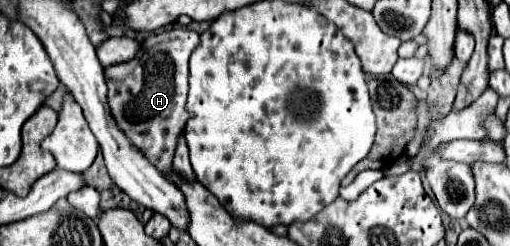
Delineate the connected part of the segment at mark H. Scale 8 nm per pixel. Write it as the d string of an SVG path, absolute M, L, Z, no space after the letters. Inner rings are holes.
M177 27L147 37L131 61L105 67L105 81L109 87L107 101L117 125L121 125L129 141L165 175L171 173L177 139L183 135L189 117L185 107L189 91L189 57L199 43L195 31Z

